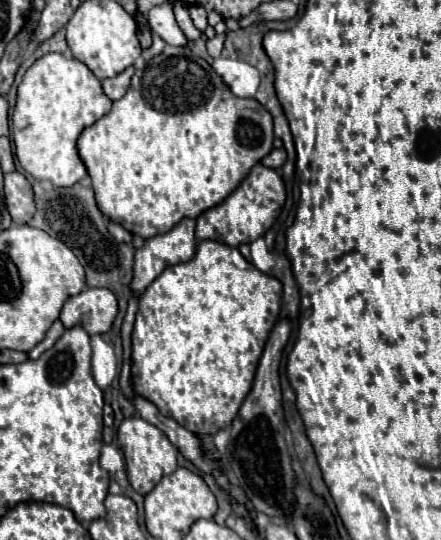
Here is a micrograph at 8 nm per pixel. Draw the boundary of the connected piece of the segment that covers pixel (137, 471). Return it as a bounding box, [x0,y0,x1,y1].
[117,416,179,496]

